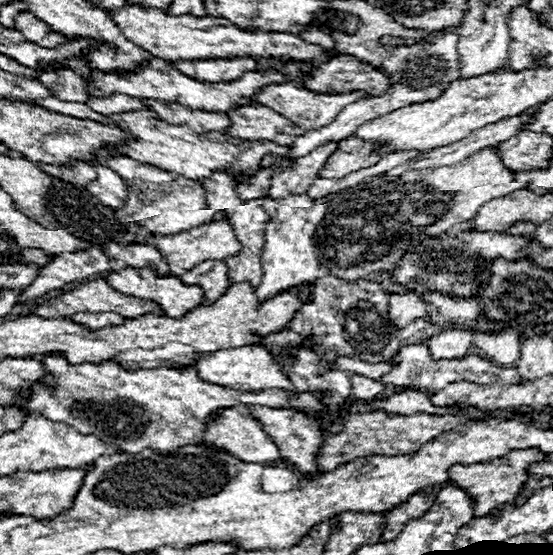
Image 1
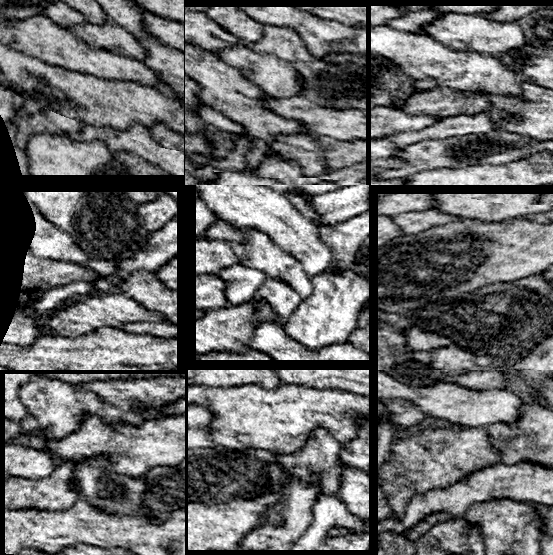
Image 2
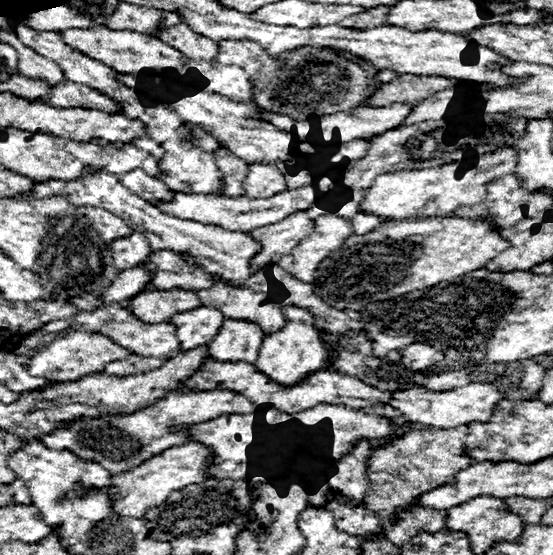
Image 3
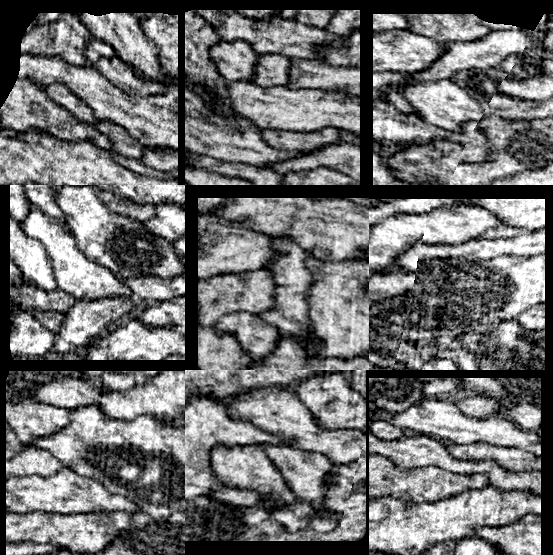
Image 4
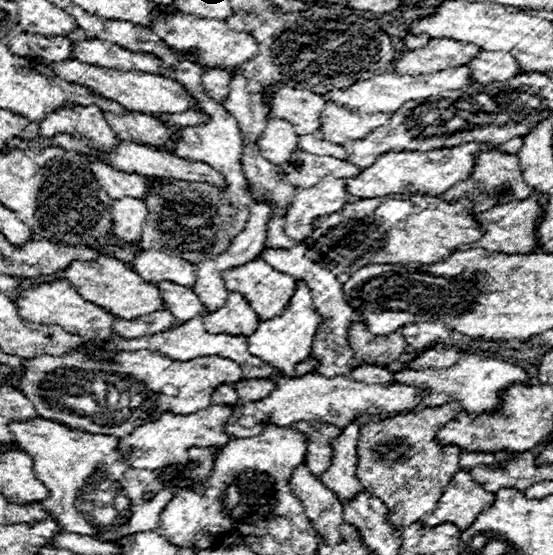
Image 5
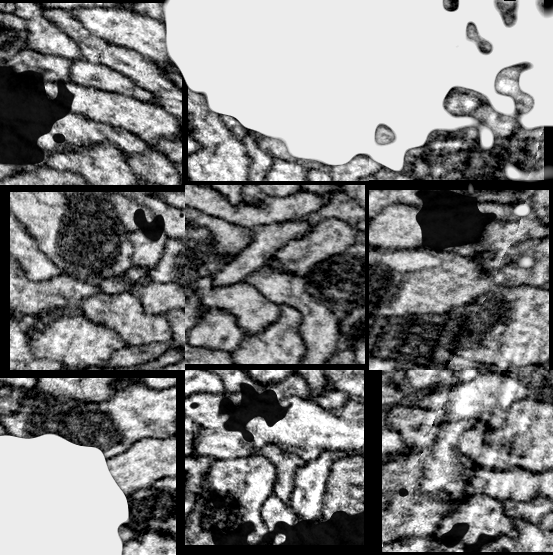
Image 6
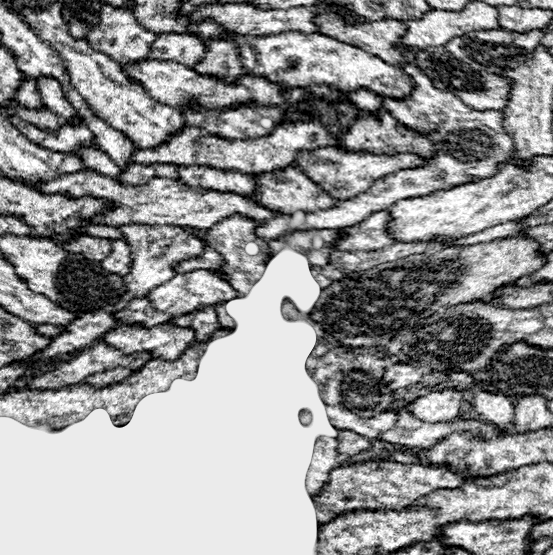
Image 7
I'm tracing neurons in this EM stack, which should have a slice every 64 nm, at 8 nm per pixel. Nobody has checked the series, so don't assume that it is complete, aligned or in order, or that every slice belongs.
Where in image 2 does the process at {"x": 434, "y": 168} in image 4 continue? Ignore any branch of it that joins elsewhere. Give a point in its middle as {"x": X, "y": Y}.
{"x": 442, "y": 101}

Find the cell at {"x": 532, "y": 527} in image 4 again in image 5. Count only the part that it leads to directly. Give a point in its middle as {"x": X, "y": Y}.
{"x": 461, "y": 501}

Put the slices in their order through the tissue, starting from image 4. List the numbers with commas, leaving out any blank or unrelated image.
4, 1, 7, 2, 3, 6, 5

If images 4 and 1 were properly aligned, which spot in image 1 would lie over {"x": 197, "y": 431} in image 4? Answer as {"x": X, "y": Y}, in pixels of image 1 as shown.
{"x": 173, "y": 387}

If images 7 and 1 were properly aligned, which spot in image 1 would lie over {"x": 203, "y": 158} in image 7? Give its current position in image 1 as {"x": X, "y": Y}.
{"x": 183, "y": 98}

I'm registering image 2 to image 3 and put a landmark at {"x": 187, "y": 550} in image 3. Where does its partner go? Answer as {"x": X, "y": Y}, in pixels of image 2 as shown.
{"x": 196, "y": 513}

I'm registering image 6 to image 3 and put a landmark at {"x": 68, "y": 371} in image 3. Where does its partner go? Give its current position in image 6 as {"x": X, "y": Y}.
{"x": 71, "y": 356}

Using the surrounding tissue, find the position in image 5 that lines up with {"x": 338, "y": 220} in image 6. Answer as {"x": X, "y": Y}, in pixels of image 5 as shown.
{"x": 335, "y": 181}

